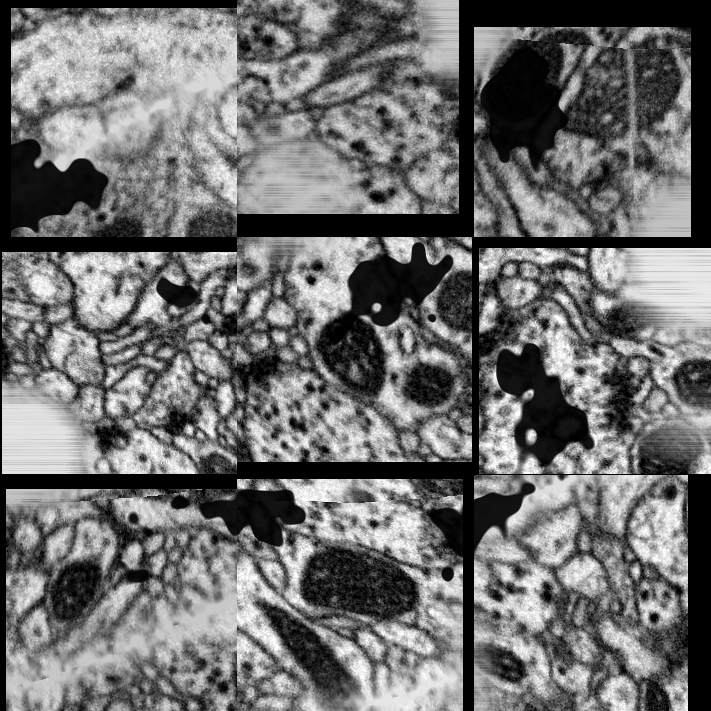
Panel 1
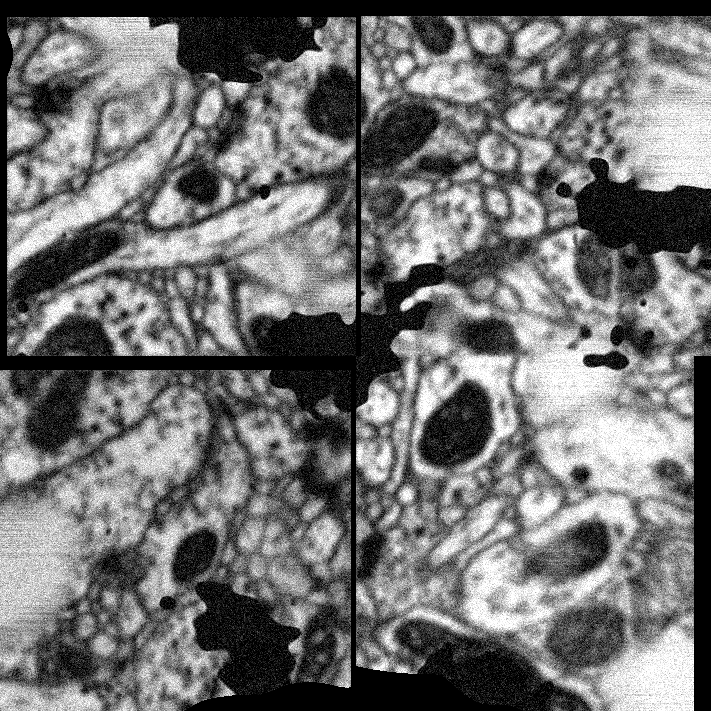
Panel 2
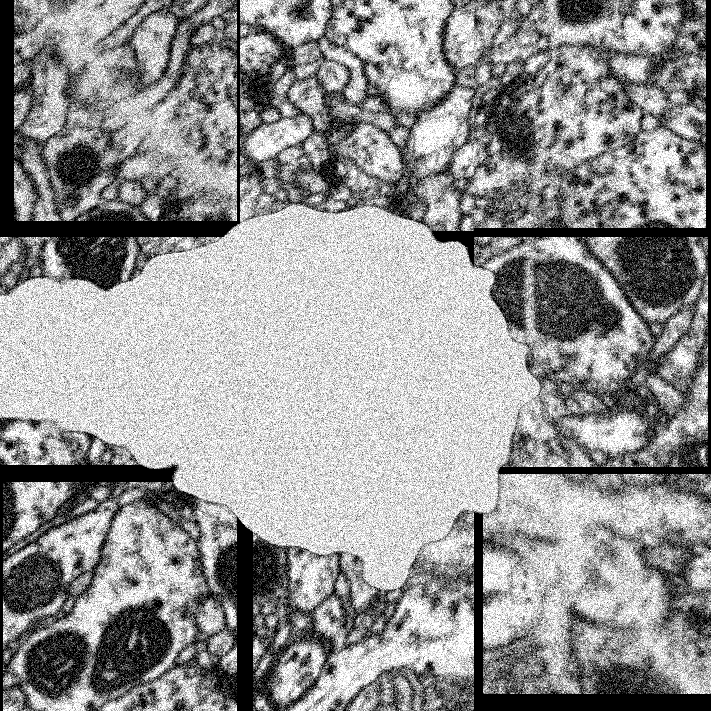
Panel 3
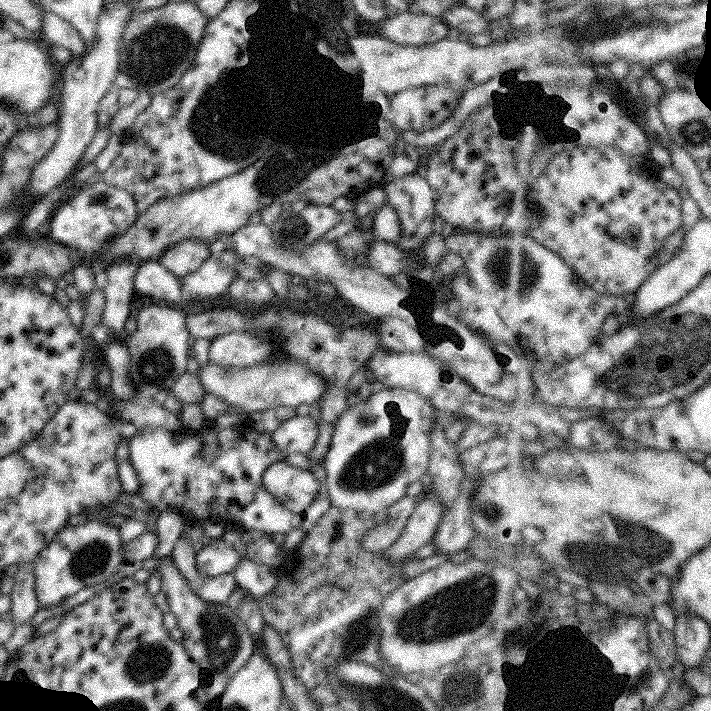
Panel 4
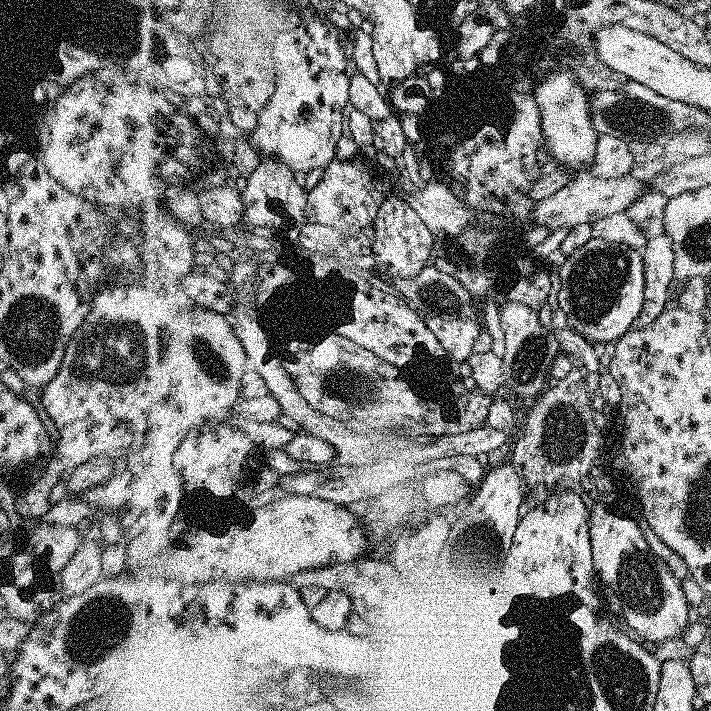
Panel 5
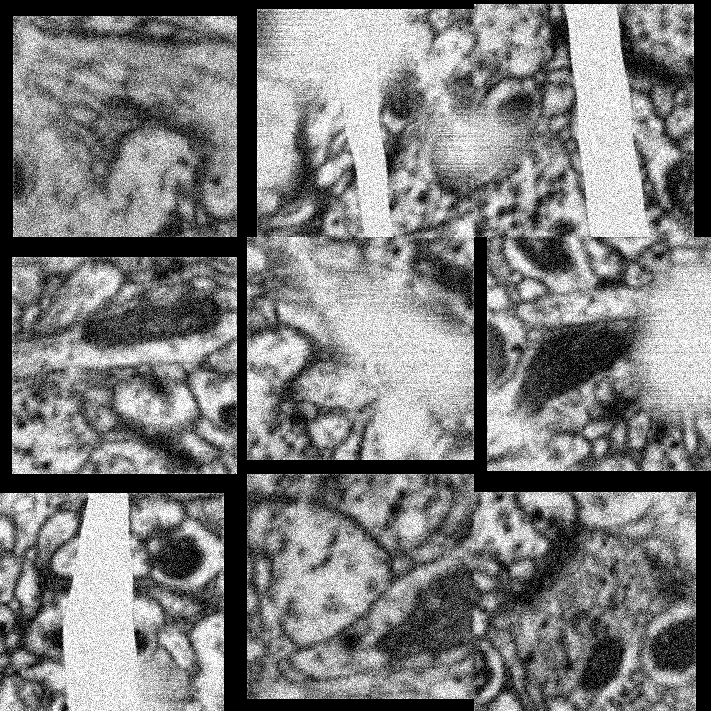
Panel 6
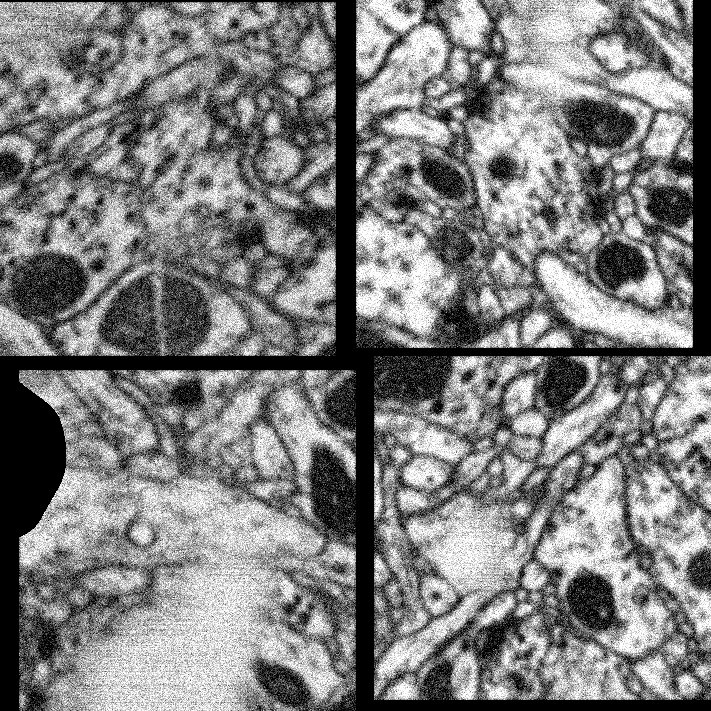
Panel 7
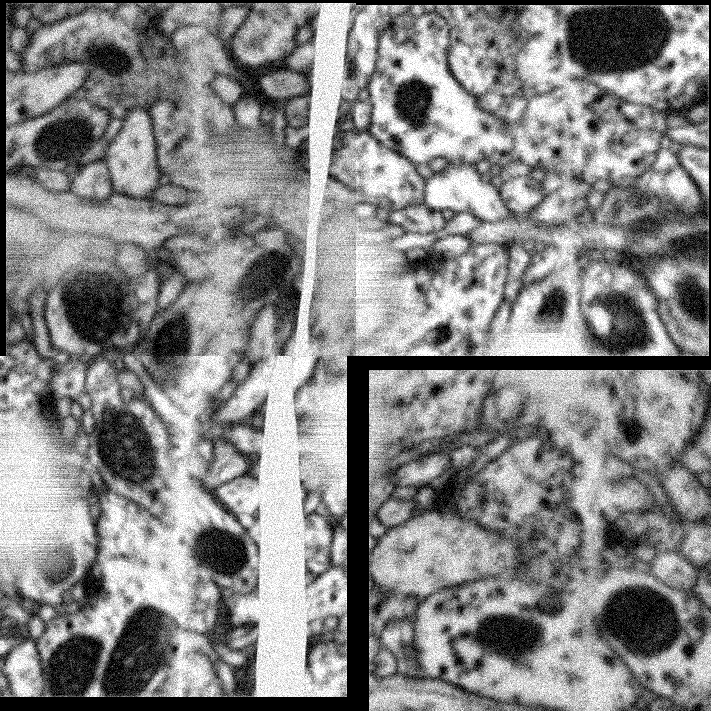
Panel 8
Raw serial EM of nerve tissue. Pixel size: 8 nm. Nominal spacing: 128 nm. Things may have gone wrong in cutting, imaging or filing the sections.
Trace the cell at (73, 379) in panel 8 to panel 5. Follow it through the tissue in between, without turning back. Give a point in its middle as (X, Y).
(571, 343)

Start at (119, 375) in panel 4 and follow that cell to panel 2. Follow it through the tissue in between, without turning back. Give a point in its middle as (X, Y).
(235, 379)

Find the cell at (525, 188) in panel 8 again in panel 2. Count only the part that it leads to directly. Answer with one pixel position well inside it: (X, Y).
(540, 113)

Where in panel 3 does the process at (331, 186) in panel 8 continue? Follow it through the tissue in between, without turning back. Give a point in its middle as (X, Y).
(293, 160)

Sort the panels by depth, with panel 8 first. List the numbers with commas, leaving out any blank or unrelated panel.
8, 5, 3, 1, 7, 2, 4, 6

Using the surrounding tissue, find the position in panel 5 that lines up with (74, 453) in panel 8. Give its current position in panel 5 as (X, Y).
(608, 450)

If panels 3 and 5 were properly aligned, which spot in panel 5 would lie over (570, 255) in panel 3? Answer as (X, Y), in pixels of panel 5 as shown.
(114, 312)

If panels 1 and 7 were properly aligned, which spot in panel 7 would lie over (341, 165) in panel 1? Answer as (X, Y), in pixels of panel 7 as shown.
(94, 187)

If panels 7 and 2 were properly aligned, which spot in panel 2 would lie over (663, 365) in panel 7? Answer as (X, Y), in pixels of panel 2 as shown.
(172, 298)

